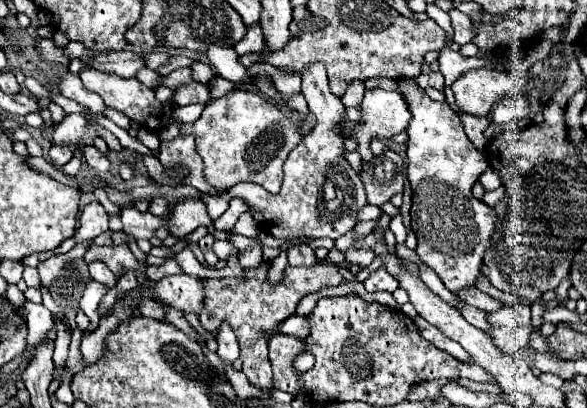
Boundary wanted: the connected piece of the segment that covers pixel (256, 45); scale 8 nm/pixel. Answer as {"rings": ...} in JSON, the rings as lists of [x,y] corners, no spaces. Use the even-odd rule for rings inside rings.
{"rings":[[[254,25],[254,29],[248,29],[248,33],[244,35],[244,39],[234,45],[236,53],[242,57],[246,53],[260,53],[262,51],[262,31],[260,25]]]}

